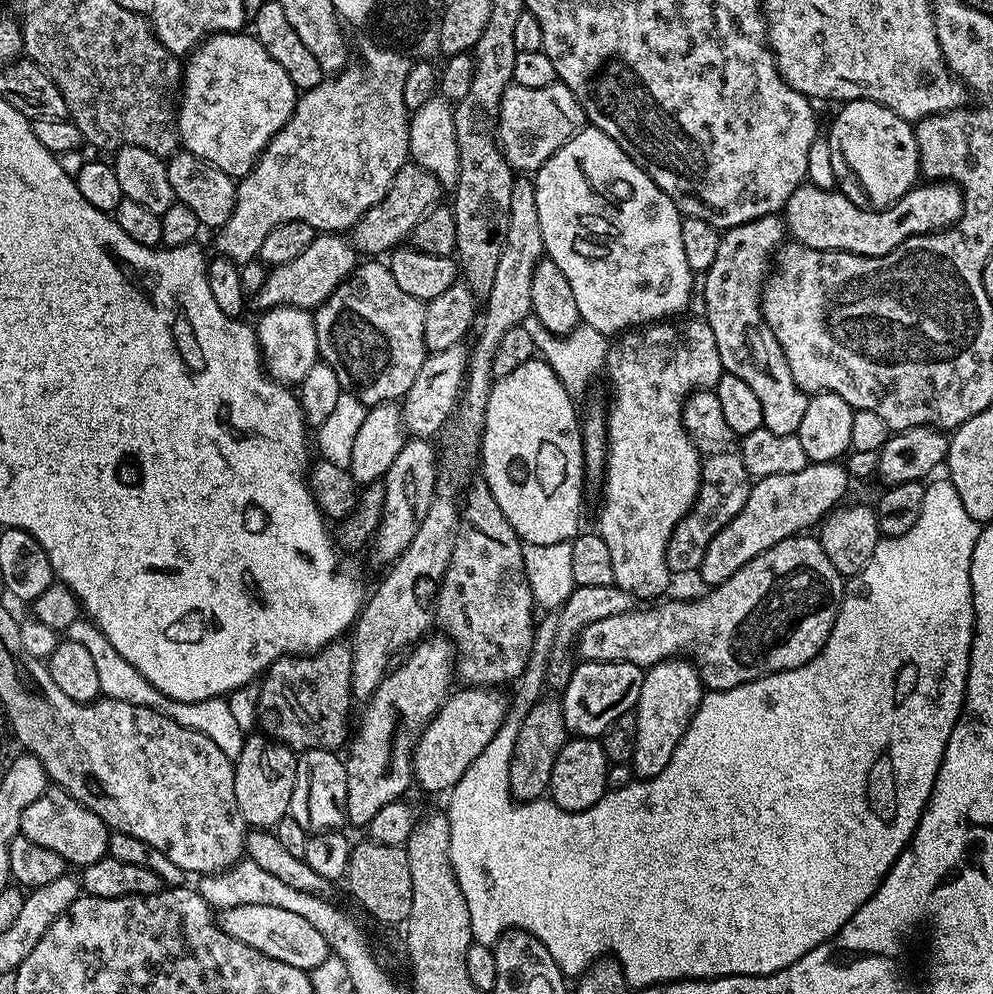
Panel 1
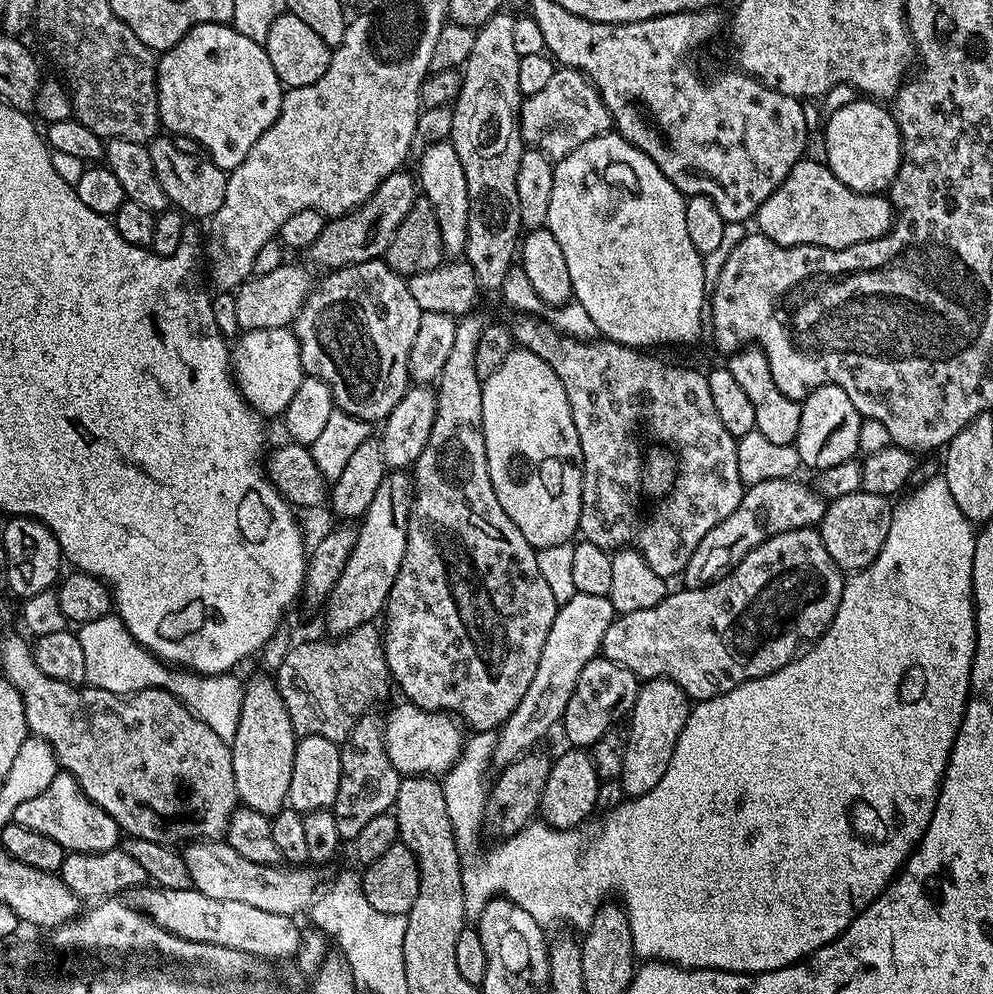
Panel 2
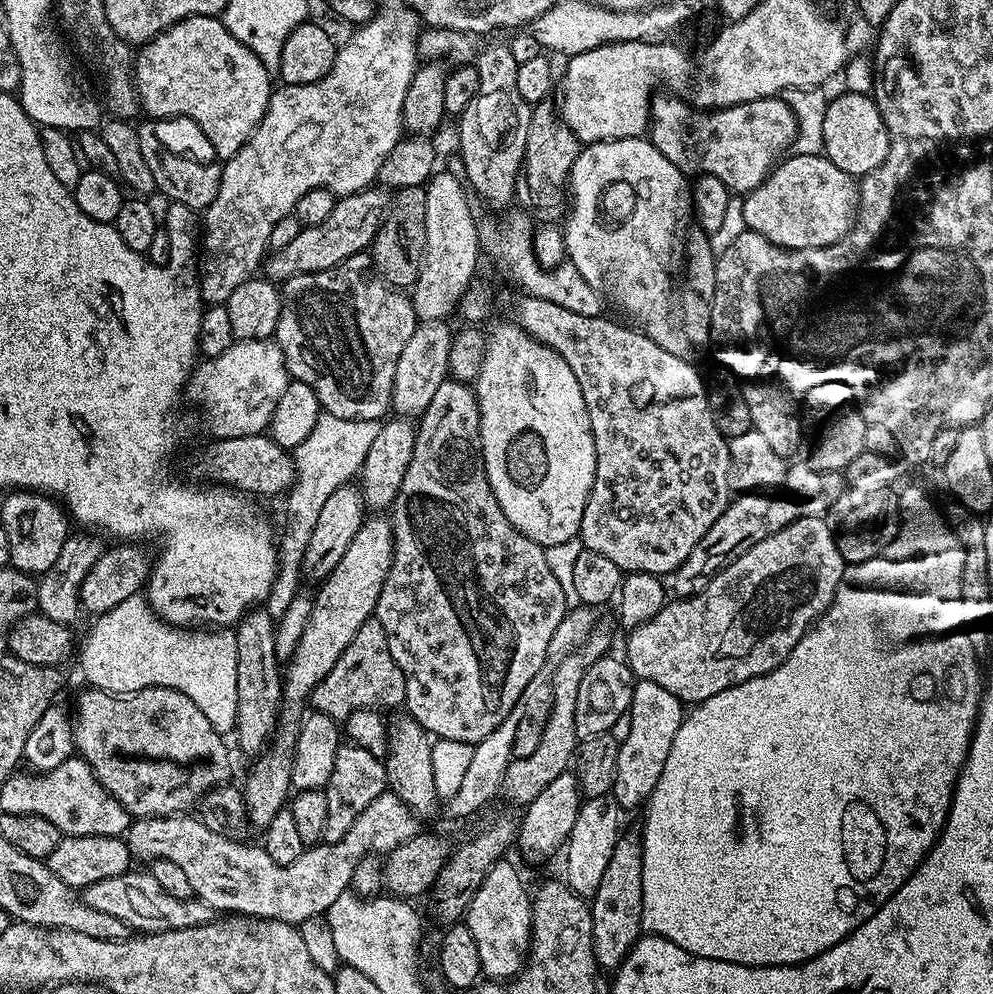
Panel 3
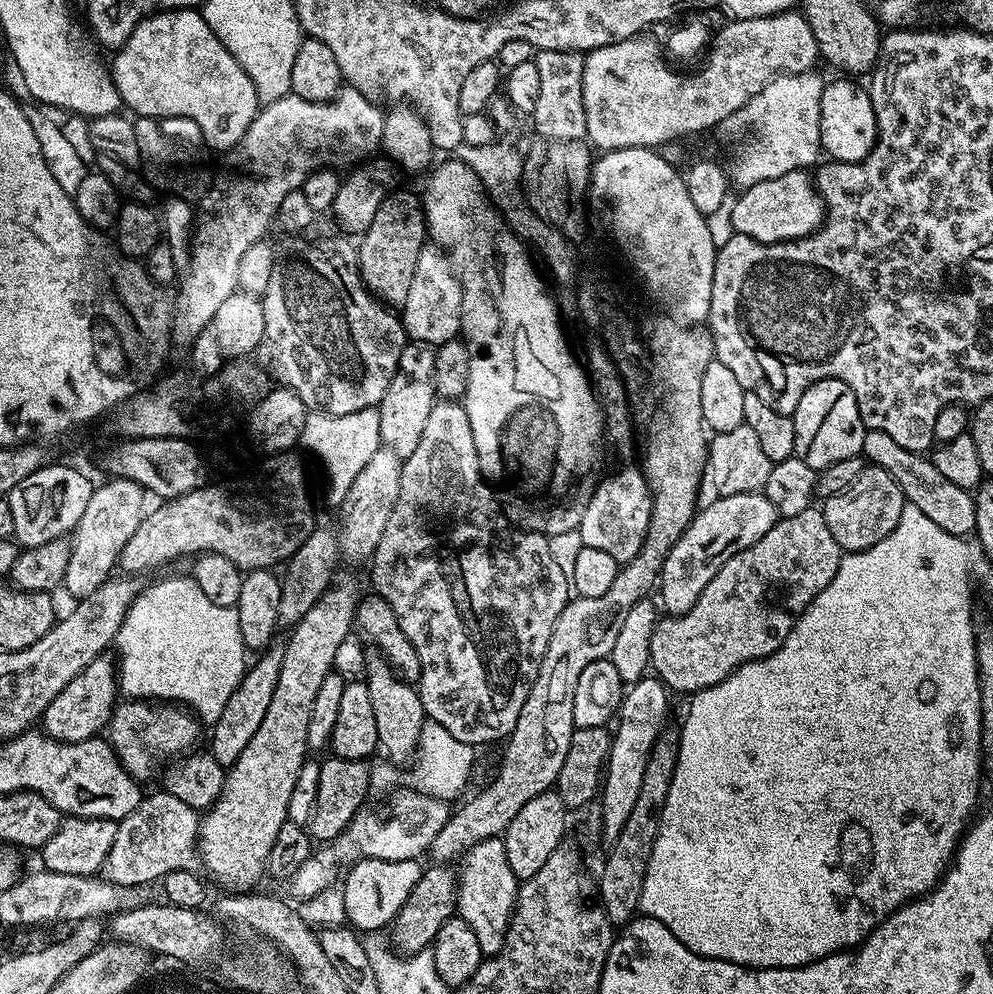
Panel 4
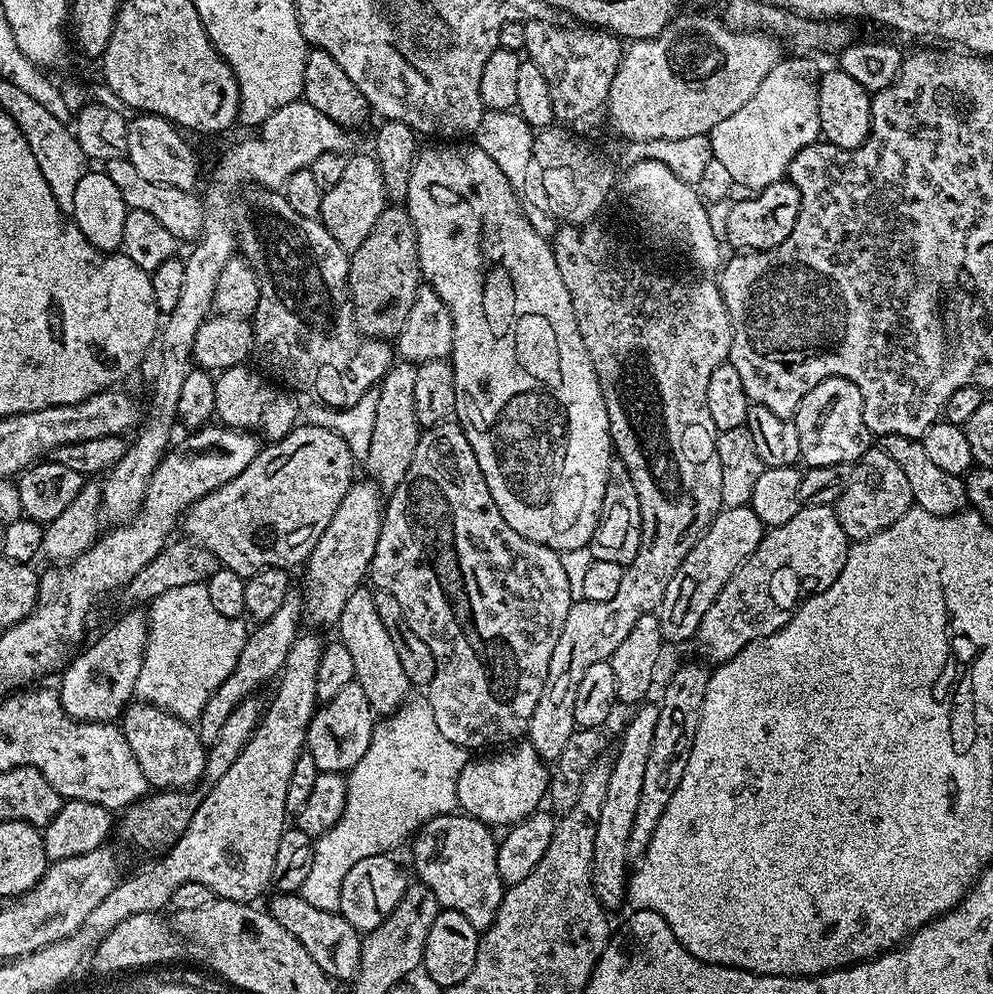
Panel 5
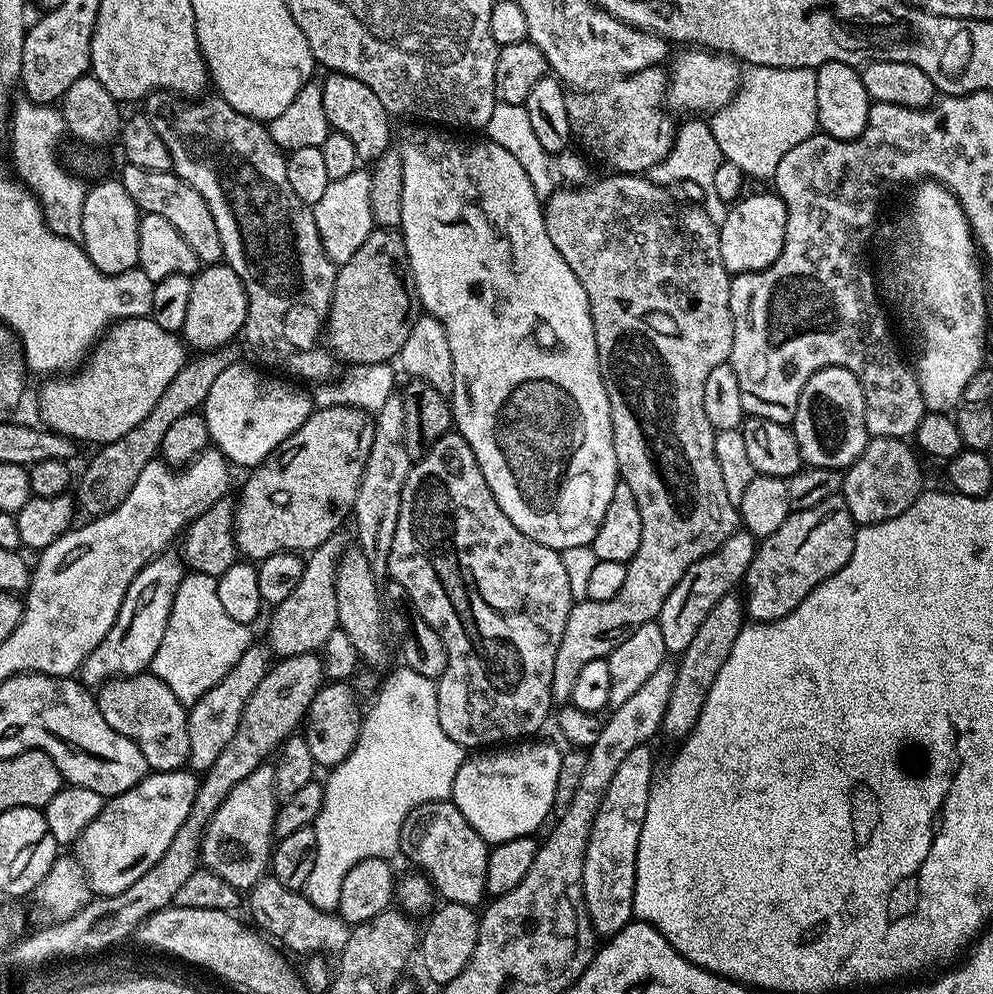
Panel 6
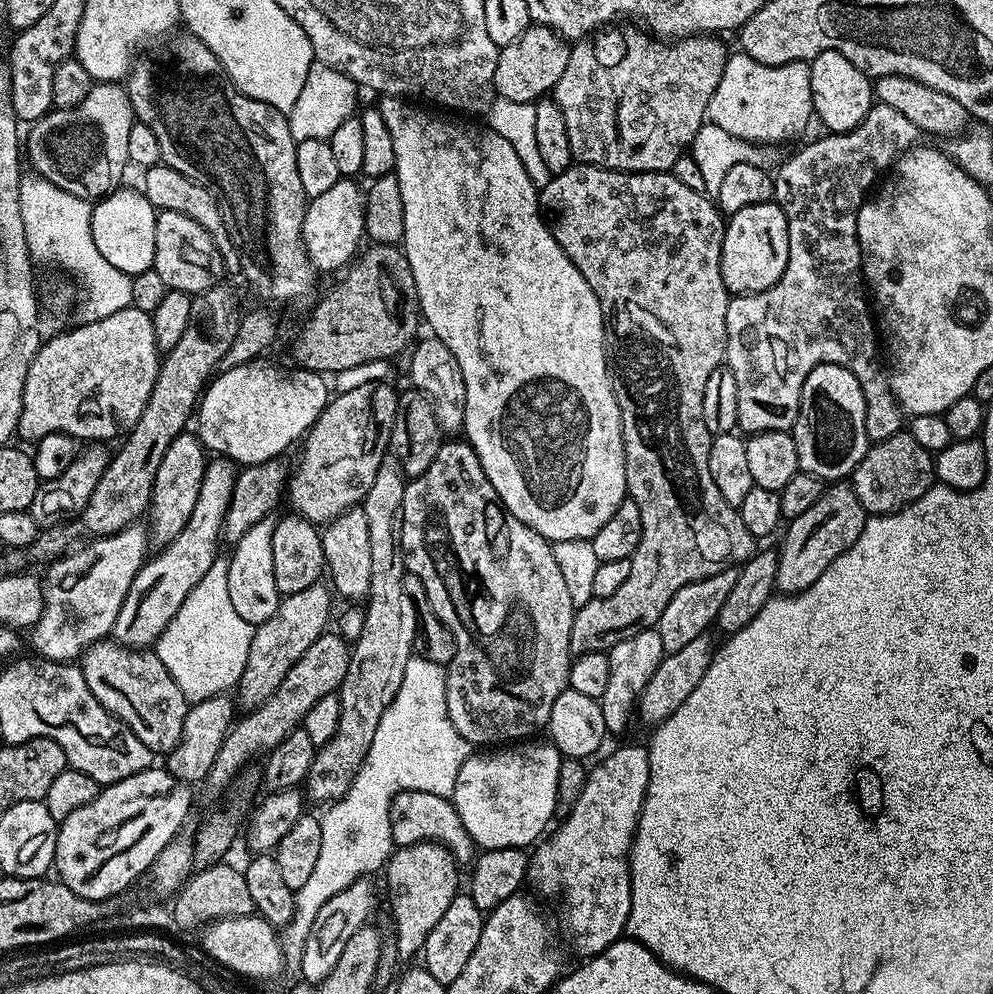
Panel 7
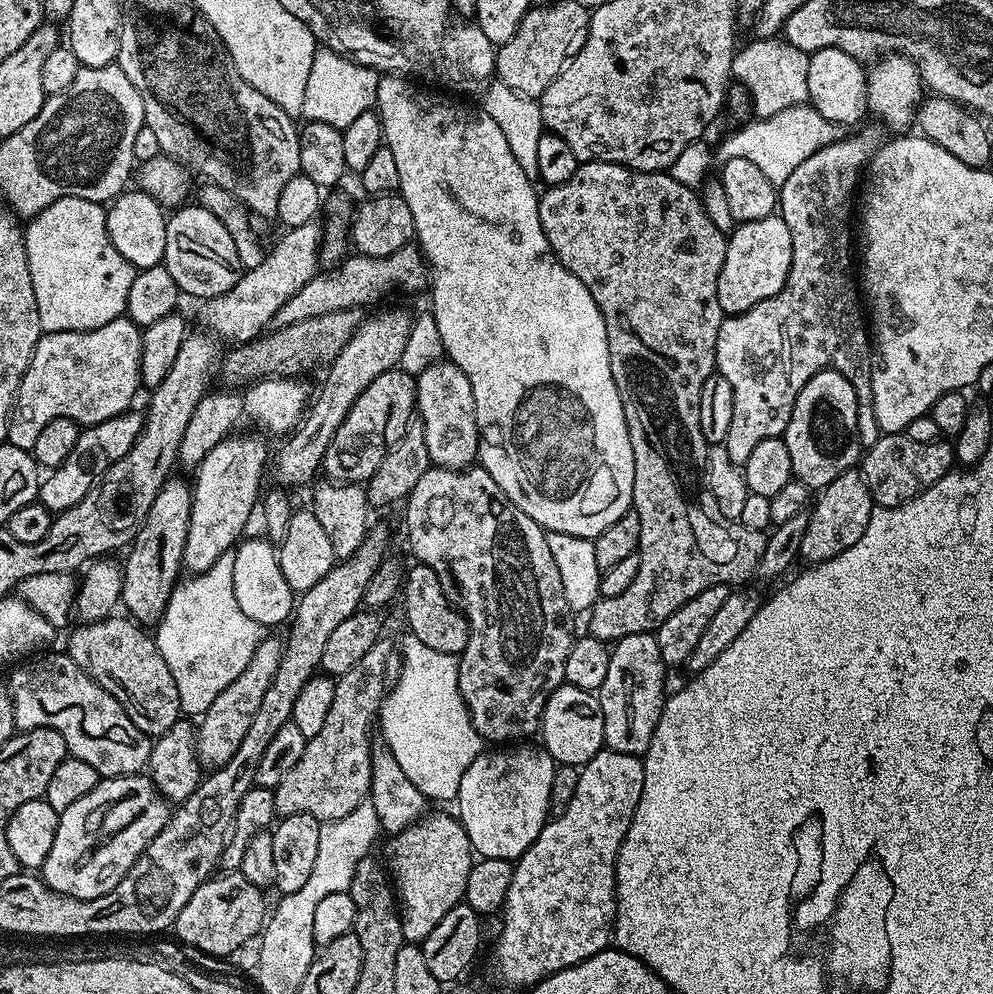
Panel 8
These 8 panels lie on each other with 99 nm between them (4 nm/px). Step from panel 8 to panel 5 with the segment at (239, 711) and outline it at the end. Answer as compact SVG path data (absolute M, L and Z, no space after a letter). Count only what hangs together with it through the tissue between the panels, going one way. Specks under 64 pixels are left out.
M353 483L352 489L338 502L338 511L330 518L322 538L314 546L303 565L304 616L312 624L339 625L346 598L365 583L374 558L374 546L378 546L378 534L382 519L382 496L371 483Z

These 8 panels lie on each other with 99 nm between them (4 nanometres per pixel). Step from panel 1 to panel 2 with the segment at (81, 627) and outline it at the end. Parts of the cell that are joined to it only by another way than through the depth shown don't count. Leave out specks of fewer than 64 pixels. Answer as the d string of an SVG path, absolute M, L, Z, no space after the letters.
M116 614L79 625L78 635L82 642L82 655L86 657L86 681L91 687L113 692L115 696L130 696L147 688L164 688L171 696L180 699L202 722L206 722L206 726L210 726L222 742L231 745L238 731L238 714L242 714L244 697L242 680L236 674L201 676L169 666L137 642Z

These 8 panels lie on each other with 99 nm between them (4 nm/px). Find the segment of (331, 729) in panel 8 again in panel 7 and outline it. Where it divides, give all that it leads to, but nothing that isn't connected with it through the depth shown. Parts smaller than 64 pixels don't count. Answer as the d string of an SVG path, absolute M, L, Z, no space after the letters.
M385 455L378 466L374 486L370 486L362 501L366 526L370 526L370 590L364 608L364 625L362 634L351 645L352 657L340 683L338 730L330 742L317 747L316 757L308 771L306 796L309 801L335 802L346 794L366 758L382 714L396 695L396 688L402 686L406 662L414 655L415 648L412 647L418 644L416 603L404 589L406 569L400 555L406 477L403 463L393 456Z

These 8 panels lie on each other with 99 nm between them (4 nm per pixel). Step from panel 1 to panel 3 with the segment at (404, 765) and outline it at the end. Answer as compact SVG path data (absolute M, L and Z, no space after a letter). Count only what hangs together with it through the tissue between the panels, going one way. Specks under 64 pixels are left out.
M351 742L341 743L338 754L334 758L334 771L330 773L326 794L326 826L323 842L334 843L345 837L350 826L354 825L370 802L378 798L388 788L388 775L384 769L384 760L370 754L370 750L362 750L362 746Z

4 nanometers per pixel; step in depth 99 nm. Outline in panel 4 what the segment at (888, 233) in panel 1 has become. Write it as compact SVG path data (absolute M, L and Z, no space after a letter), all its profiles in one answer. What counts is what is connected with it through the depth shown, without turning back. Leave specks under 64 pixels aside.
M807 171L782 174L770 182L758 182L743 189L732 204L732 229L737 236L745 236L763 244L781 244L784 240L800 240L811 236L824 223L824 200Z

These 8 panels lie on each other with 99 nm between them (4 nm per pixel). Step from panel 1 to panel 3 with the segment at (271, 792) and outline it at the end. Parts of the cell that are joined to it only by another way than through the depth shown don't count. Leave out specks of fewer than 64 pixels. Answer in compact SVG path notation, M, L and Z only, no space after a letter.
M257 606L244 613L234 631L238 654L238 710L234 737L237 746L246 755L256 758L267 749L276 735L284 698L282 662L274 650L276 621L270 618L267 607Z

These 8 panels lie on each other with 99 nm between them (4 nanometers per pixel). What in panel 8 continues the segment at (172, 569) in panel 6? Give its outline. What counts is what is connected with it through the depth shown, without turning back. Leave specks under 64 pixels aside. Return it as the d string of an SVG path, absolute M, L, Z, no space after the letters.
M233 434L227 436L195 469L196 480L192 484L192 509L190 510L190 522L188 523L188 537L186 538L186 550L184 551L183 567L189 573L199 574L210 570L218 558L229 555L237 547L238 541L245 535L244 527L252 520L252 511L257 511L258 501L262 496L260 479L266 476L266 469L270 464L270 448L263 444L256 436L239 436Z

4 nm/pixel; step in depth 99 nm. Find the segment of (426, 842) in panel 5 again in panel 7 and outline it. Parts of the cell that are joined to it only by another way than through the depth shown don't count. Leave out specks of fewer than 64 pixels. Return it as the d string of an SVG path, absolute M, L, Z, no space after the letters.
M400 792L390 802L390 834L396 848L414 846L416 843L436 843L444 847L457 865L471 865L474 859L474 845L462 818L446 796L431 796L425 792Z

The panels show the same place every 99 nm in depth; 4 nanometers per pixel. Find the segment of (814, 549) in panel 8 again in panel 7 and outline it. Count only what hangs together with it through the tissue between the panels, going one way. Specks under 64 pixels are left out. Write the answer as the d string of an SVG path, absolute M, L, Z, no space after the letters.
M829 483L822 498L818 498L818 502L814 502L806 514L798 514L798 518L787 521L788 533L784 541L778 544L777 589L784 594L795 594L814 586L822 570L826 570L826 566L830 566L838 554L850 550L850 546L858 542L865 519L864 507L862 502L858 502L858 494L854 494L851 483Z

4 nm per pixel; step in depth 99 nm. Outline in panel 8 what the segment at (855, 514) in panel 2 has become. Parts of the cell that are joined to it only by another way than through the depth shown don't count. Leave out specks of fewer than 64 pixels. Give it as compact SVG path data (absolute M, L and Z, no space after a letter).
M889 432L880 435L878 442L866 449L858 468L870 490L873 505L893 508L905 500L914 499L920 492L934 486L934 482L941 480L946 473L953 471L954 448L944 438L934 442L910 442L904 432Z

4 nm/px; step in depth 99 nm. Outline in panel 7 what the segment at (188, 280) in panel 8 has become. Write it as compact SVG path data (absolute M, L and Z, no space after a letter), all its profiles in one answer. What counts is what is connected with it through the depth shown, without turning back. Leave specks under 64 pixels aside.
M177 212L156 213L154 226L154 262L152 271L162 278L165 289L173 292L199 294L208 288L215 288L221 283L220 275L224 272L224 260L220 257L221 249L194 222L194 218L186 218L186 214Z

